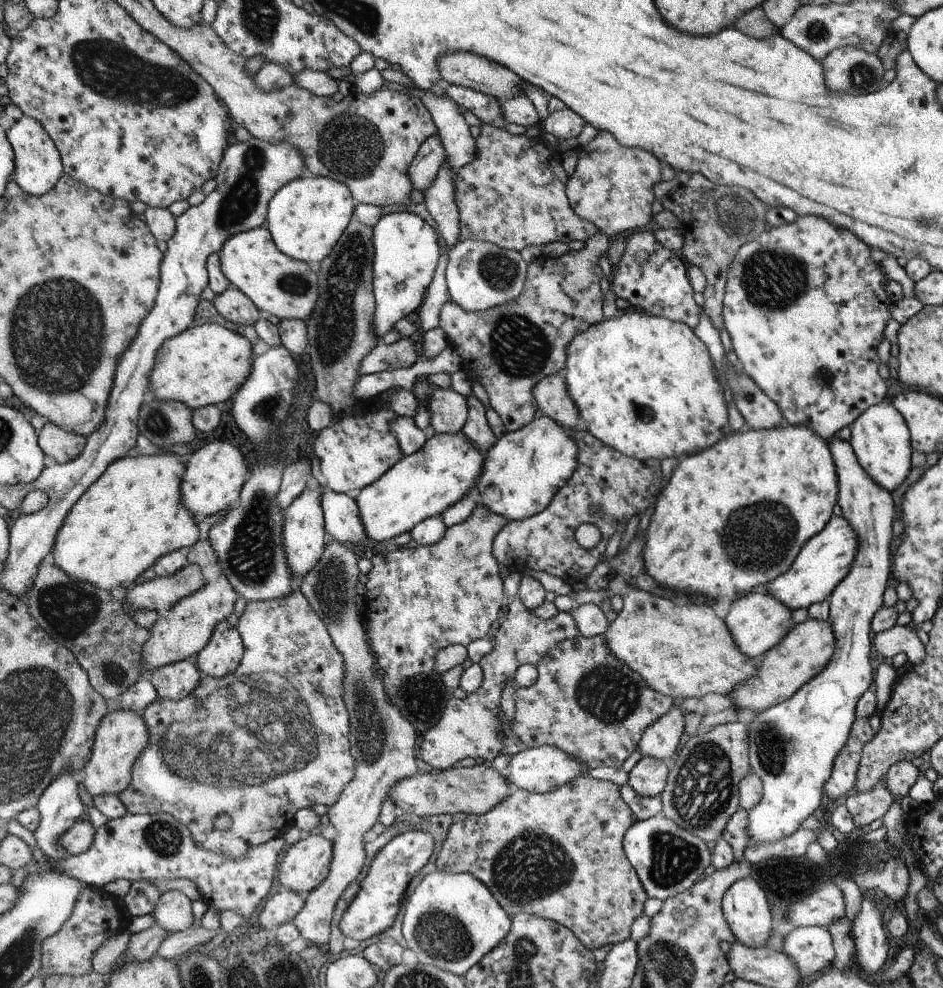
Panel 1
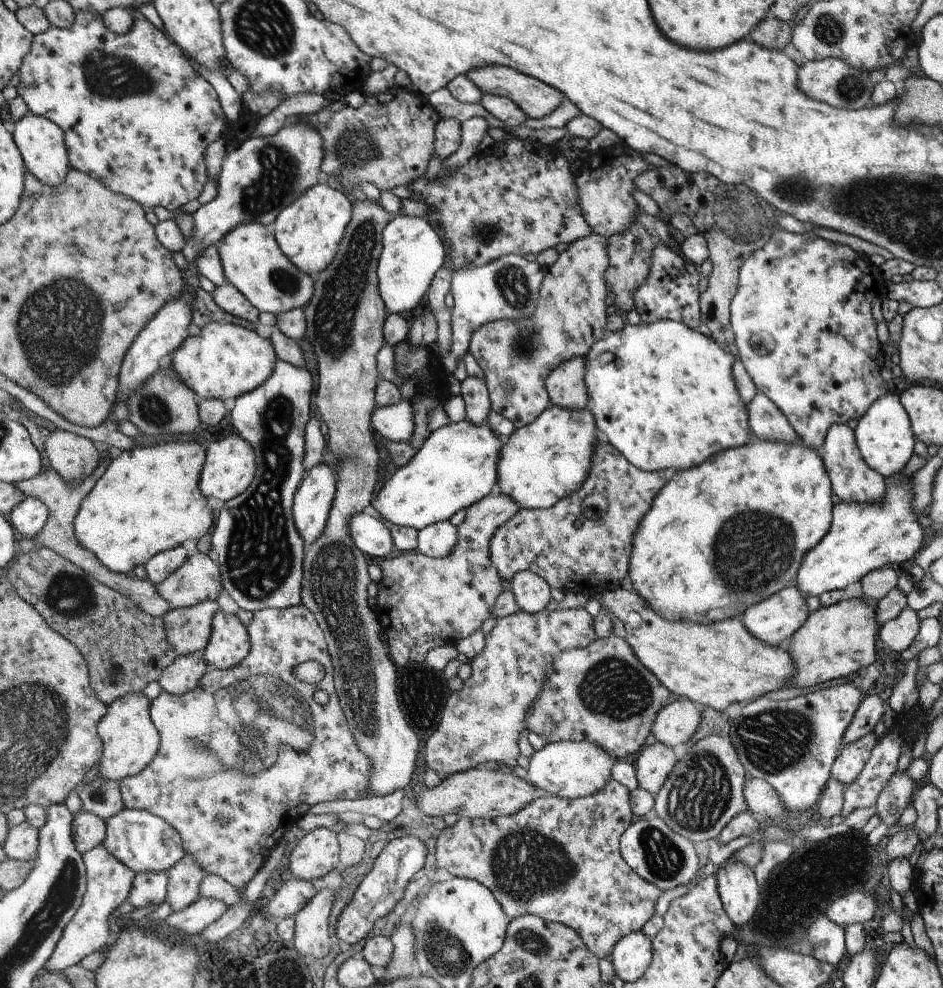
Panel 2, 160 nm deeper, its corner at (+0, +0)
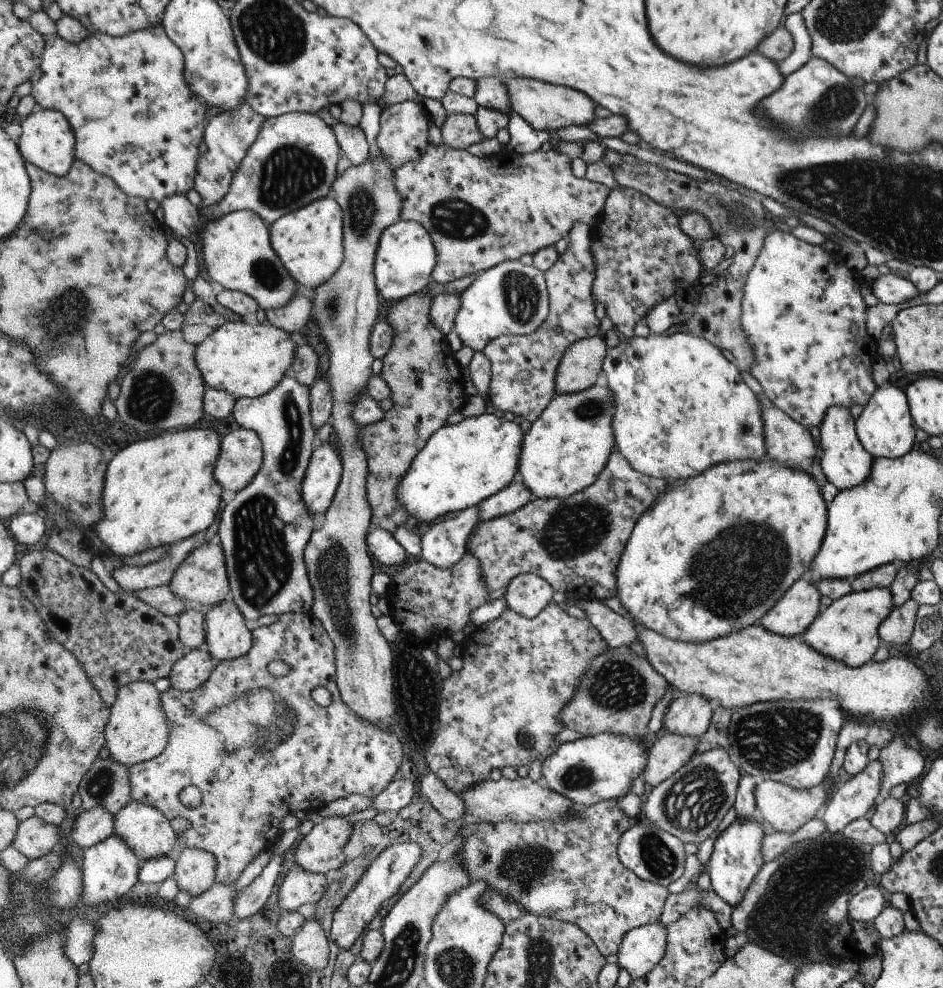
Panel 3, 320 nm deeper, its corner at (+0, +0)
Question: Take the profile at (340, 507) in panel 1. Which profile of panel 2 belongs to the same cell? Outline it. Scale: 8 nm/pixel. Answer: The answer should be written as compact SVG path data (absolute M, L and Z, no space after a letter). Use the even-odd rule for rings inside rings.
M362 511L349 520L349 531L357 547L374 558L386 559L394 548L388 524L371 511Z

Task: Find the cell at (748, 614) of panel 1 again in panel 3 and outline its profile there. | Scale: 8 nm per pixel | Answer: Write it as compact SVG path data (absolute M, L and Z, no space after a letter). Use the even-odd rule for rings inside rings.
M799 580L757 623L772 634L797 637L820 616L820 599L820 589L814 583Z

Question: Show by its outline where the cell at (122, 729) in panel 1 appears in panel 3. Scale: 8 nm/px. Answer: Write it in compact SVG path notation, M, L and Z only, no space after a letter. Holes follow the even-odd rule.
M132 682L117 694L117 701L111 707L112 716L105 727L105 746L110 758L130 768L158 757L169 745L172 728L161 704L161 694L152 682Z

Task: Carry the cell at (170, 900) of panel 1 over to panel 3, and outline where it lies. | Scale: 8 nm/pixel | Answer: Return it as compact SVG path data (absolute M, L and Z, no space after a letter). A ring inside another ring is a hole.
M185 848L176 862L174 872L178 889L198 897L210 890L216 882L216 856L206 850Z

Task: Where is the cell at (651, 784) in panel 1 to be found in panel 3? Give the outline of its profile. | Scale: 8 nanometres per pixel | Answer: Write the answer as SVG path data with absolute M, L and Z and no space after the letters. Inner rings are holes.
M664 734L648 750L649 761L645 773L642 774L644 782L654 788L681 770L696 754L698 740L696 737Z

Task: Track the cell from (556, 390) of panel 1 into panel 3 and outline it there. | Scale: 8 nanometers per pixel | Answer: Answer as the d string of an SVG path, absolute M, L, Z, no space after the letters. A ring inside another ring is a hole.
M594 336L578 341L565 354L557 370L556 395L578 394L597 385L598 374L604 367L606 344Z

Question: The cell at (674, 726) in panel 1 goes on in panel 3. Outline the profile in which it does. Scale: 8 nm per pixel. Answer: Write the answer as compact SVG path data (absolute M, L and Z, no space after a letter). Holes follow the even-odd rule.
M677 694L671 700L662 720L670 734L699 738L709 730L712 708L700 694Z

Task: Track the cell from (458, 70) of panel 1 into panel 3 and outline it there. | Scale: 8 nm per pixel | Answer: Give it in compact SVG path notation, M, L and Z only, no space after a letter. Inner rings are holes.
M514 78L502 80L508 87L509 98L512 100L512 112L518 114L527 124L536 130L546 130L546 132L556 132L566 128L566 126L584 126L590 125L594 121L594 102L572 88L564 86L554 86L554 84L544 84L538 80L526 80L526 78Z

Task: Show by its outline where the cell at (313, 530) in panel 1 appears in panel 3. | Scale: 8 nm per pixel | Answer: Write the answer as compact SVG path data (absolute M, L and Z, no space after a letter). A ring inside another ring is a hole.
M318 443L301 489L310 514L329 510L330 504L333 504L332 498L337 494L336 486L341 485L343 473L340 451L332 444Z

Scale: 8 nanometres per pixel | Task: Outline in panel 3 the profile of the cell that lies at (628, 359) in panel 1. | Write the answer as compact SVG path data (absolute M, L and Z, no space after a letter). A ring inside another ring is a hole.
M651 333L647 338L638 338L630 336L630 338L621 338L620 344L615 348L610 348L609 354L606 354L604 368L602 370L603 383L613 392L614 404L617 406L614 412L613 431L614 444L616 448L625 456L632 464L634 470L640 471L648 477L666 479L667 482L675 482L678 480L686 480L702 474L704 470L708 470L710 466L718 464L718 462L734 462L734 460L761 460L768 454L768 448L764 447L765 424L762 406L758 402L758 398L754 396L754 392L746 386L746 382L742 380L740 372L736 370L735 364L728 362L724 358L724 354L720 352L720 347L714 346L708 339L700 338L700 336L685 333L655 334Z

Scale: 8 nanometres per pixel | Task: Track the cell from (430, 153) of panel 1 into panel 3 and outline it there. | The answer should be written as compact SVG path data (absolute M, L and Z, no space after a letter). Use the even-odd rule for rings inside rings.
M468 114L447 115L440 130L442 143L454 149L468 149L469 146L484 140L474 116Z

